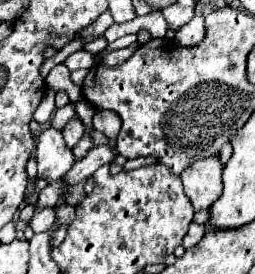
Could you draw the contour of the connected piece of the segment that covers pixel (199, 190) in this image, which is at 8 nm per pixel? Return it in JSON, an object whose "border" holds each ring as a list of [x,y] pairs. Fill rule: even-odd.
{"border":[[[214,154],[204,160],[196,160],[180,174],[184,192],[190,198],[194,210],[202,210],[202,208],[208,210],[208,206],[212,206],[212,202],[220,198],[222,170],[224,166],[220,164],[220,156]]]}

